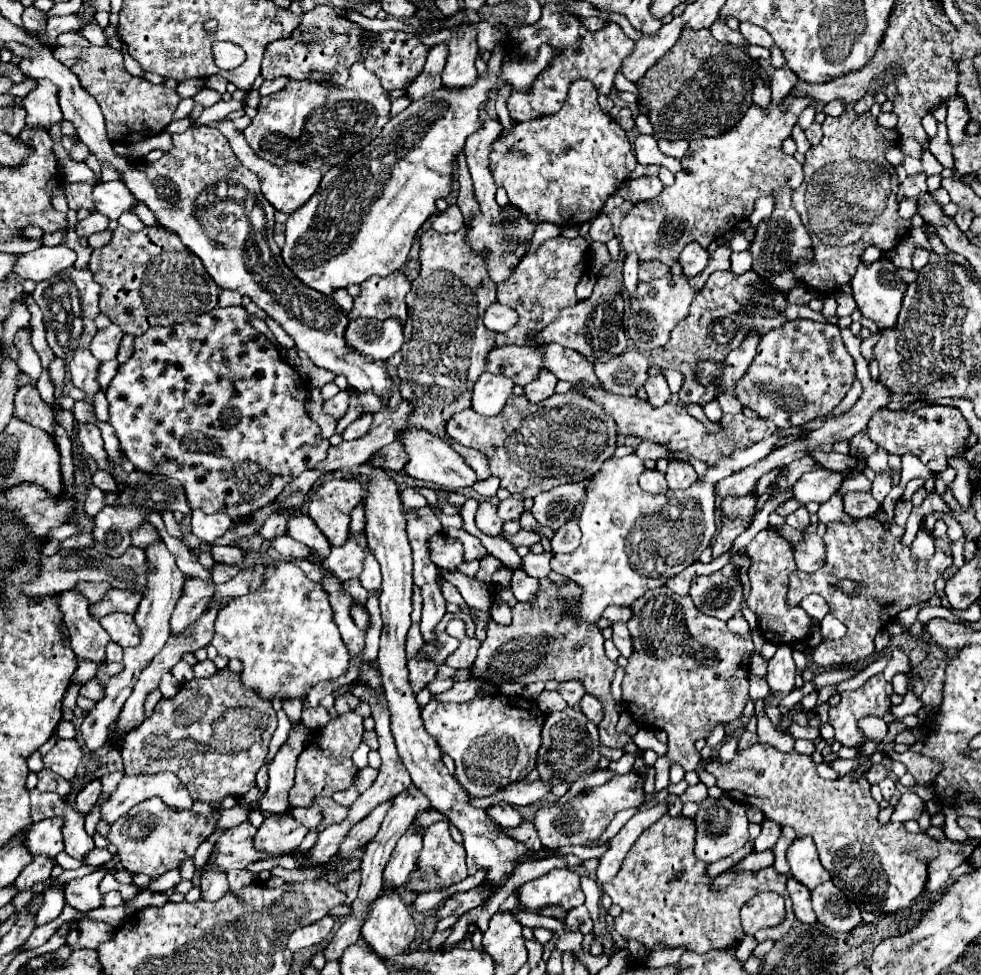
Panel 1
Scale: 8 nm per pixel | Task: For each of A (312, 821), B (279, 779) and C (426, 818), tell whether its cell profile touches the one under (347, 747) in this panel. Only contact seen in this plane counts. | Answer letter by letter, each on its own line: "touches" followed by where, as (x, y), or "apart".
A: touches (301, 806)
B: touches (294, 771)
C: apart

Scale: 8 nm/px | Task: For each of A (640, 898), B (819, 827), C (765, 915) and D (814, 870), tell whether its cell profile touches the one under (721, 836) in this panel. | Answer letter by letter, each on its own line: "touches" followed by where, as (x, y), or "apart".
A: touches (694, 845)
B: touches (735, 799)
C: apart
D: apart

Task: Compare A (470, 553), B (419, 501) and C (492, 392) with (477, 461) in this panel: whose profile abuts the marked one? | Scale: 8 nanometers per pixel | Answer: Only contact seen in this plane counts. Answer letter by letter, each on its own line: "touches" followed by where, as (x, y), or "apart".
A: apart
B: apart
C: apart

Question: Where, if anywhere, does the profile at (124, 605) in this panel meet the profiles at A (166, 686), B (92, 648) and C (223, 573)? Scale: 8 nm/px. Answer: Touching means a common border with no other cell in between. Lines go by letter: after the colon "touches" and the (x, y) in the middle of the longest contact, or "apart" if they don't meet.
A: apart
B: touches (91, 613)
C: apart

